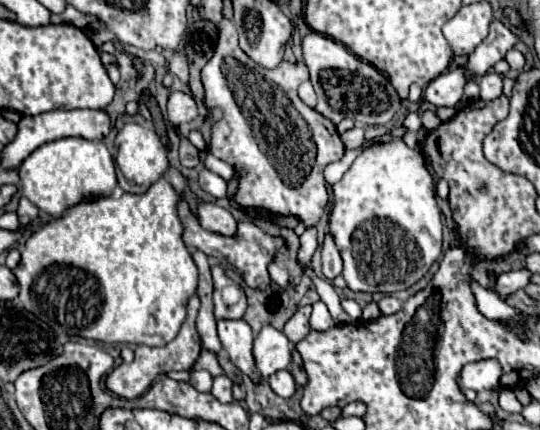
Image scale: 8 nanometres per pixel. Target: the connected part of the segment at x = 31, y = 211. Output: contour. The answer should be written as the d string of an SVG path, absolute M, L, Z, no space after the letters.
M22 197L20 205L18 205L18 217L20 217L22 225L28 225L28 223L32 223L38 217L38 207L32 205L26 197Z

